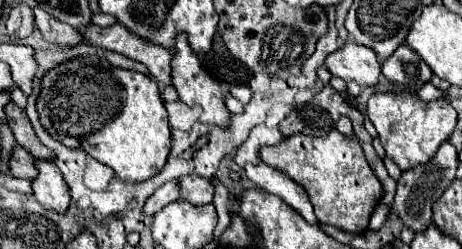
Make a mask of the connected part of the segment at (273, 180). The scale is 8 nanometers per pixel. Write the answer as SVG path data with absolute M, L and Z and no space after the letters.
M265 163L247 165L245 171L253 183L257 183L263 191L273 193L279 199L283 199L289 207L293 207L299 215L303 215L303 219L307 223L317 223L317 217L313 213L313 205L311 205L307 193L285 173L281 173L273 167L267 167Z

